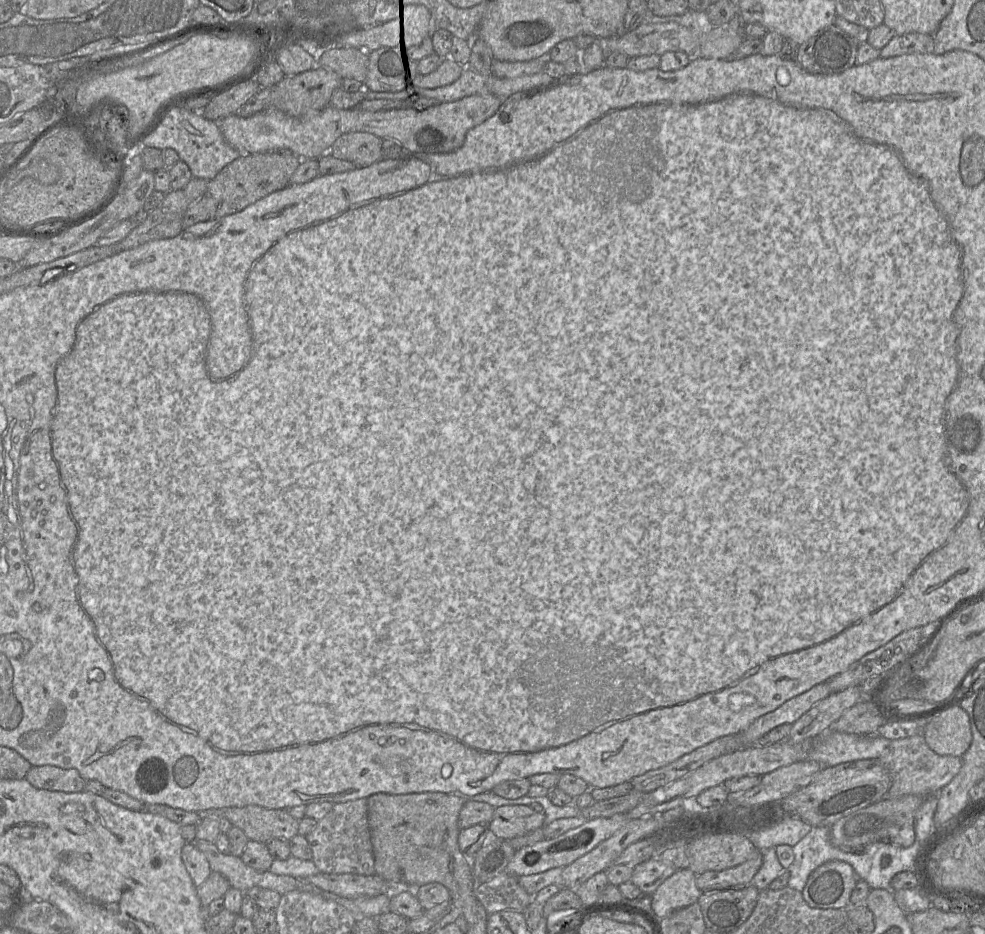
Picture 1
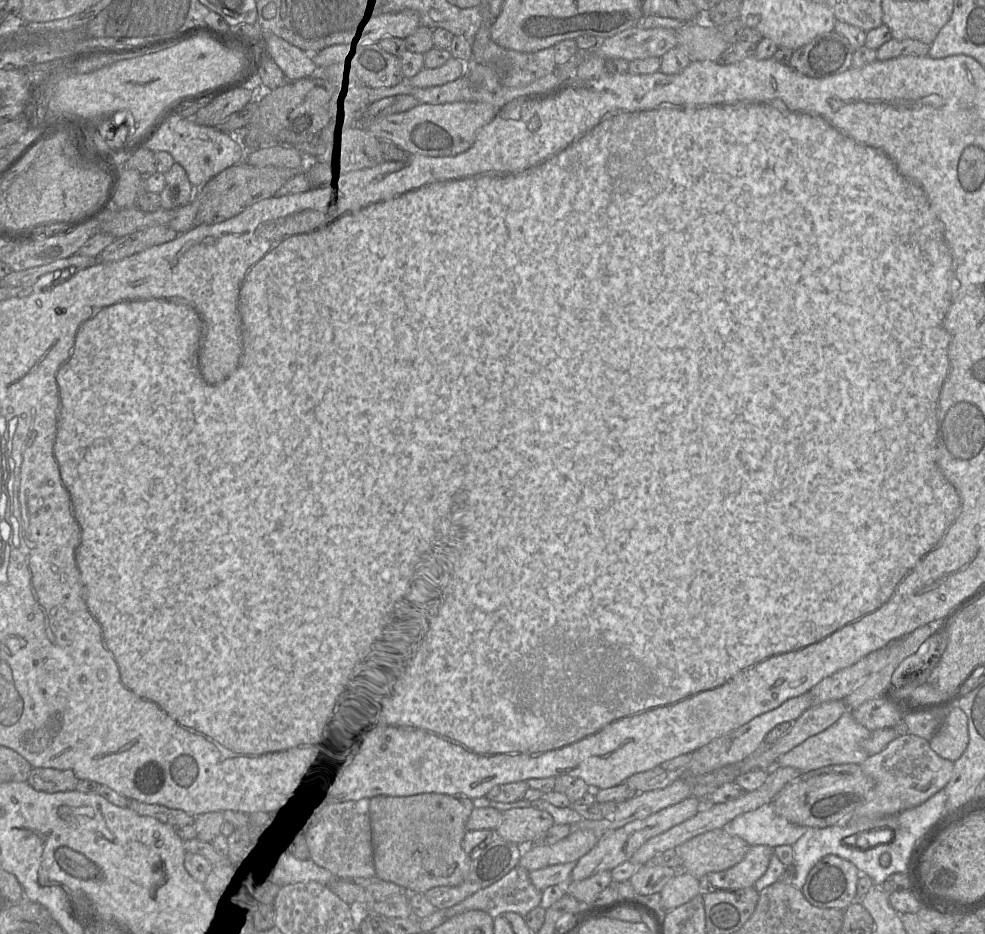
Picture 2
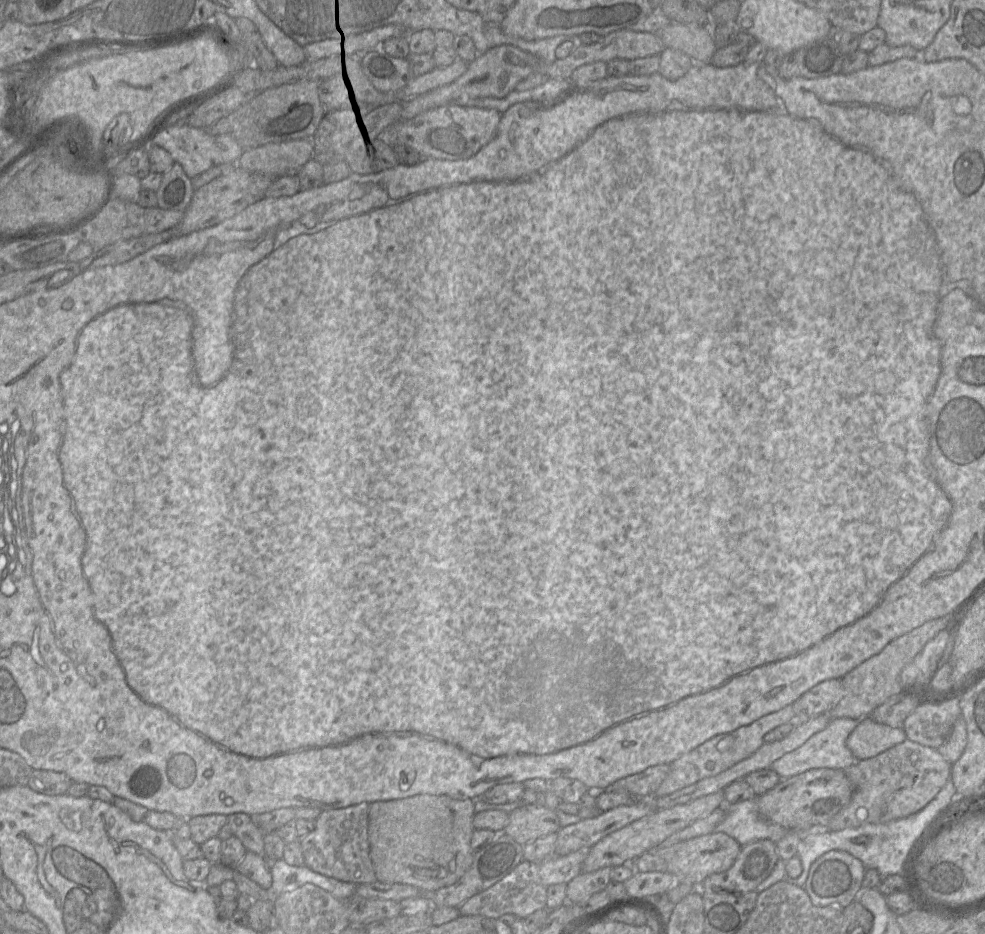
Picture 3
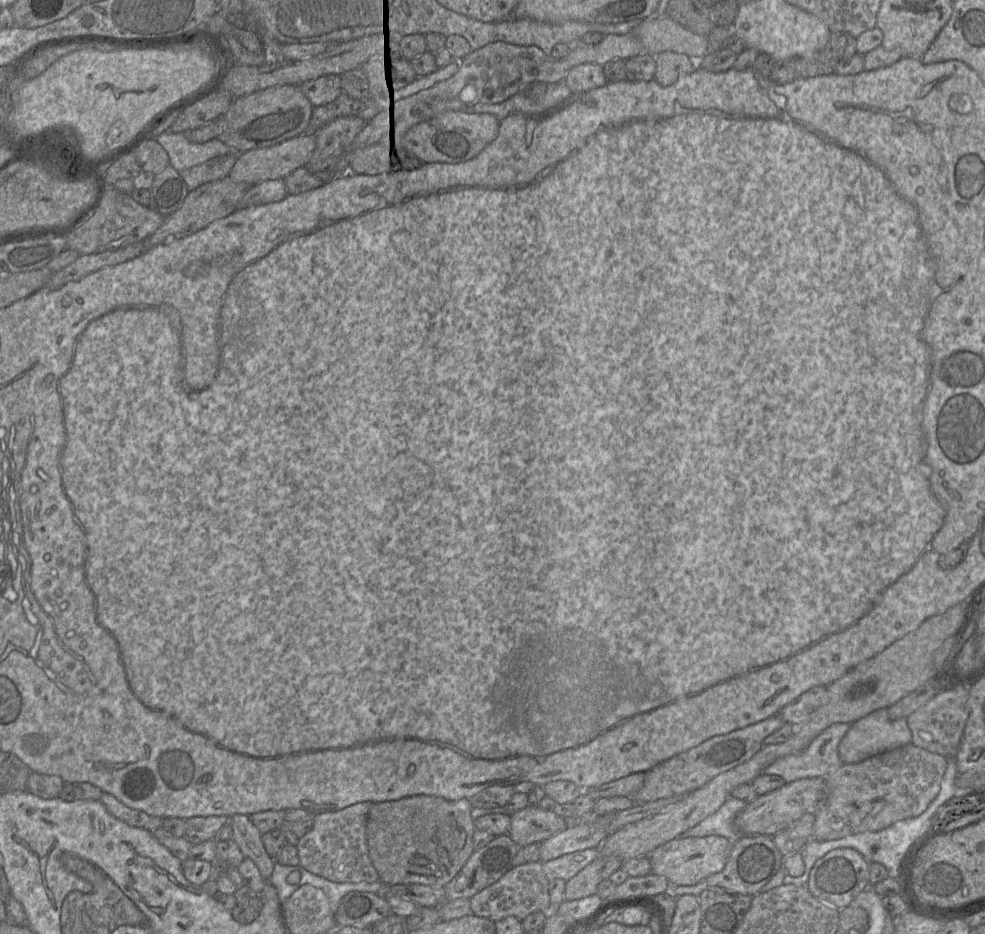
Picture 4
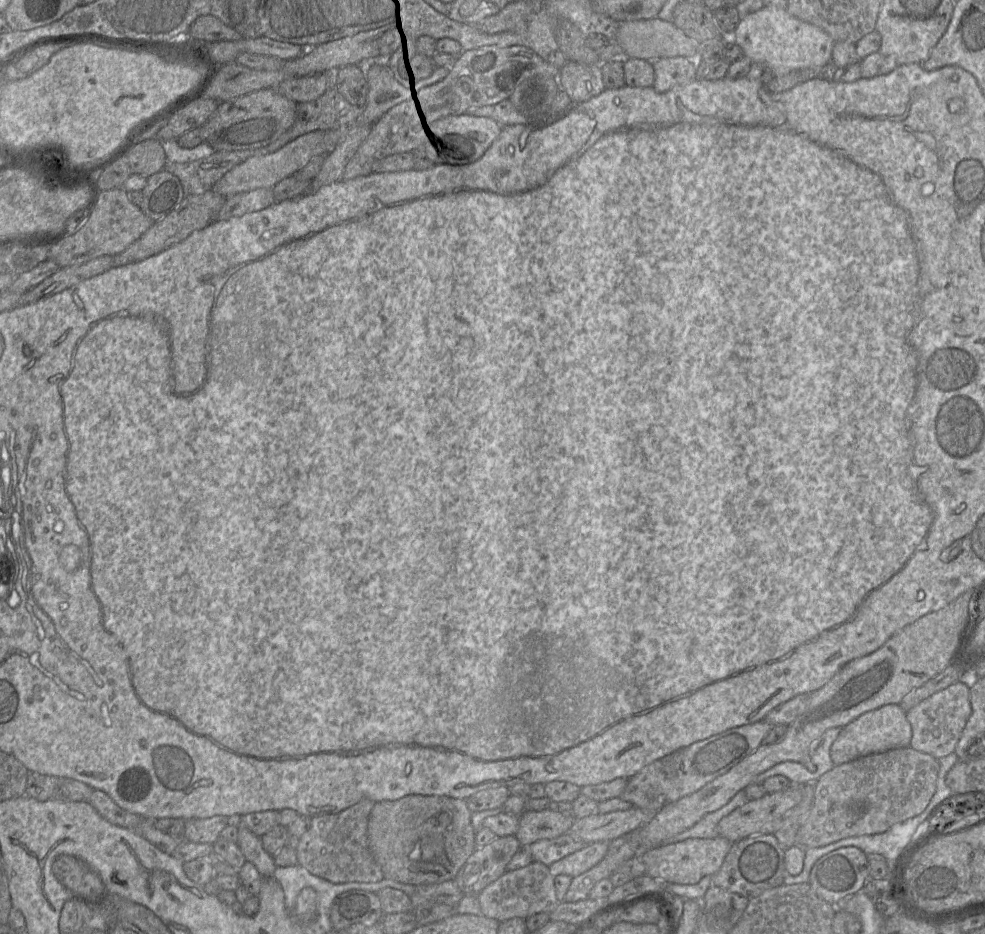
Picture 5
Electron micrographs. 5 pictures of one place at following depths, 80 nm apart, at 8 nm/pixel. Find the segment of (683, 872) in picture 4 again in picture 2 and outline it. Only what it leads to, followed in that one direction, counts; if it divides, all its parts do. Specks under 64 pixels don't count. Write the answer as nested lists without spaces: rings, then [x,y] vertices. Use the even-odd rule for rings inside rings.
[[[723,829],[695,836],[674,848],[681,859],[681,870],[700,879],[711,872],[727,870],[742,861],[749,845]]]

